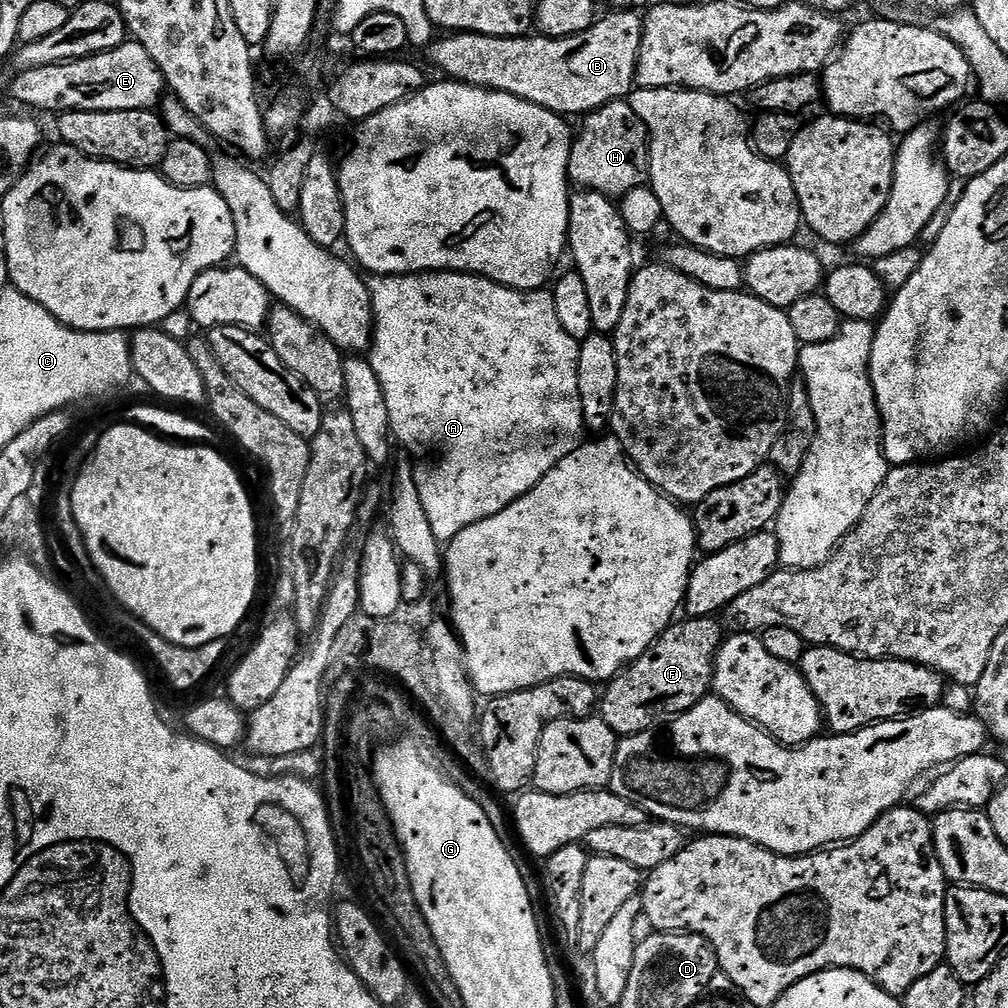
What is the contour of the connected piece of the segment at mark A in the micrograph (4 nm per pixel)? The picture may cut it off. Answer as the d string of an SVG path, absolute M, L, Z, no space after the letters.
M416 272L413 276L377 276L369 275L366 280L368 293L372 299L372 319L374 331L370 349L370 363L378 382L382 382L382 394L386 398L386 410L390 414L391 435L405 448L407 455L414 461L418 495L422 497L422 506L430 517L430 526L441 542L451 542L466 526L482 522L522 498L566 454L570 454L585 439L586 425L582 414L582 398L578 390L578 358L580 341L570 338L558 322L554 310L554 298L551 291L519 292L502 286L485 276L473 276L470 272Z

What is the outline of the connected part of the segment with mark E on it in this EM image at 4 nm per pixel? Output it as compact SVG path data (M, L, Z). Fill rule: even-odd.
M125 42L114 50L99 52L86 58L38 66L25 72L17 71L15 75L16 81L12 84L13 98L20 104L29 104L40 112L53 114L82 110L152 110L166 96L162 70L158 70L154 58L146 54L146 46L135 42Z

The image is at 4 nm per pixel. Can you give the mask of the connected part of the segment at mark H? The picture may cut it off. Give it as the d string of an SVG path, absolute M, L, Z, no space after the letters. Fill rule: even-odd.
M627 99L615 100L599 108L597 112L587 113L582 123L584 125L581 126L580 132L578 128L575 133L572 153L568 159L568 178L577 189L597 192L609 198L619 198L630 190L645 187L649 183L648 128Z

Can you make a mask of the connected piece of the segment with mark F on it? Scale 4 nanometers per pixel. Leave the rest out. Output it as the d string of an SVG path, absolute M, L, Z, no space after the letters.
M711 616L682 620L669 626L633 664L624 669L621 675L607 681L605 688L608 689L603 689L598 712L616 731L617 737L623 738L647 732L653 727L652 720L658 719L659 716L675 718L682 712L688 712L698 701L713 691L712 676L716 673L716 655L719 654L720 646L726 639L726 632L720 629L719 619Z

